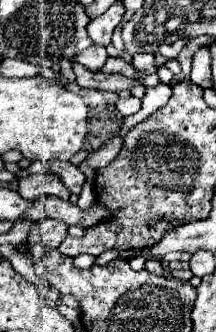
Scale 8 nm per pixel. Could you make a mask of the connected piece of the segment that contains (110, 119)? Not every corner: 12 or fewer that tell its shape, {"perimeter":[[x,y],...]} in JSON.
{"perimeter":[[76,87],[88,105],[88,143],[96,151],[120,131],[118,95]]}

